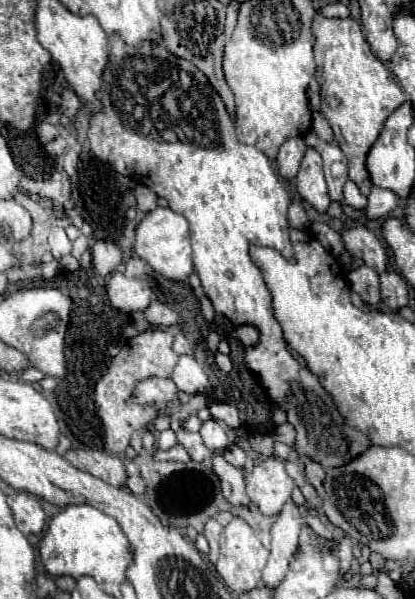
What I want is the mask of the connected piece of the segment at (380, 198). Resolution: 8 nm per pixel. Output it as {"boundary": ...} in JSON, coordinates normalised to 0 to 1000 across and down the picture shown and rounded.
{"boundary":[[[899,311],[894,321],[889,321],[889,341],[880,347],[880,364],[904,367],[904,364],[918,364],[918,361],[933,361],[952,351],[957,341],[961,341],[961,331],[942,317]]]}

